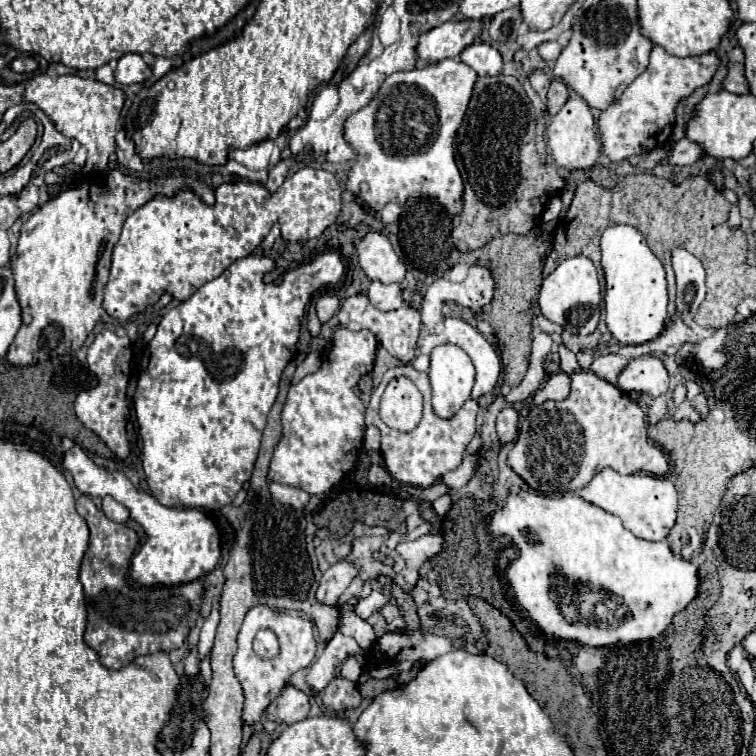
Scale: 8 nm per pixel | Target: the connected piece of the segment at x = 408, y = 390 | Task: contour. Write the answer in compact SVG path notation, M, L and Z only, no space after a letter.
M404 376L394 378L380 400L380 416L382 420L400 432L414 430L420 422L422 414L422 398L420 390L416 390L414 382Z

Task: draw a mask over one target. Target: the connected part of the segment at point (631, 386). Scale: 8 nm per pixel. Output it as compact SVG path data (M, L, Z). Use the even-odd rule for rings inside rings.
M642 356L628 362L618 378L618 388L624 392L644 392L648 396L660 396L668 392L668 372L660 358Z

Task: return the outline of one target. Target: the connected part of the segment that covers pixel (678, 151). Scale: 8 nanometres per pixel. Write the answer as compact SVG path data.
M682 138L680 142L674 144L674 148L670 150L668 158L664 160L664 164L676 164L676 166L690 166L694 162L698 162L702 156L706 156L704 148L688 138Z

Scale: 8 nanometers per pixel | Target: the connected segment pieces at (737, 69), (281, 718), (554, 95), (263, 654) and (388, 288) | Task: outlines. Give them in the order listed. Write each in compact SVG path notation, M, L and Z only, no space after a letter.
M740 46L728 52L728 76L724 88L734 94L750 94L750 84L744 76L744 50Z
M288 682L266 708L266 718L278 724L294 724L304 720L308 712L310 712L308 694Z
M552 80L548 90L548 114L554 116L566 104L568 98L570 98L568 86L562 80Z
M264 628L254 636L254 652L260 658L276 658L280 654L280 646L274 630Z
M372 282L366 290L366 296L370 304L378 310L398 310L402 302L402 290L400 284L380 284Z

